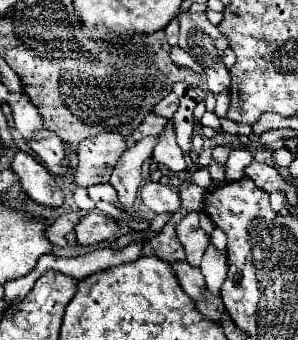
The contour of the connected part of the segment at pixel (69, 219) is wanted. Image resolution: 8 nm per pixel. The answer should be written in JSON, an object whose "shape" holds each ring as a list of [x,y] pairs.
{"shape":[[[70,212],[60,216],[46,231],[46,238],[60,247],[66,247],[68,245],[65,238],[66,234],[70,232],[70,229],[77,225],[80,221],[80,215],[78,212]]]}

